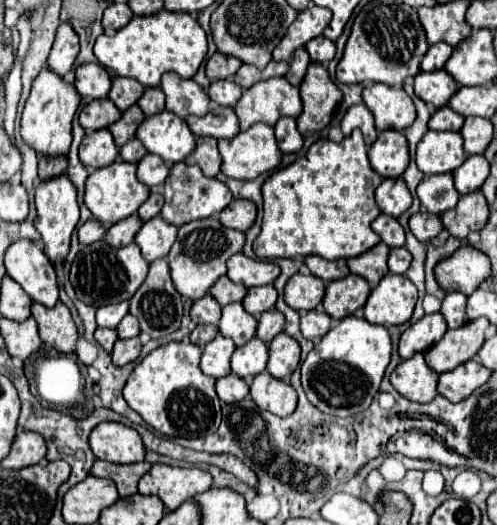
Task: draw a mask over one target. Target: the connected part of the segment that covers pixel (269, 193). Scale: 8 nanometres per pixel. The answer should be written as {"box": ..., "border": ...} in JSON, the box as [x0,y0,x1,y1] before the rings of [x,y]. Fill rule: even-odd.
{"box":[254,129,382,261],"border":[[[356,129],[350,137],[346,137],[342,143],[332,143],[328,139],[316,141],[304,157],[288,165],[286,169],[280,169],[272,173],[264,187],[264,221],[262,231],[254,241],[254,251],[260,259],[296,259],[296,257],[308,257],[308,255],[320,255],[328,261],[338,259],[352,259],[374,245],[380,243],[380,237],[372,231],[370,223],[380,215],[380,209],[374,201],[374,191],[382,183],[382,177],[370,167],[368,161],[368,149],[364,145],[362,133]]]}

